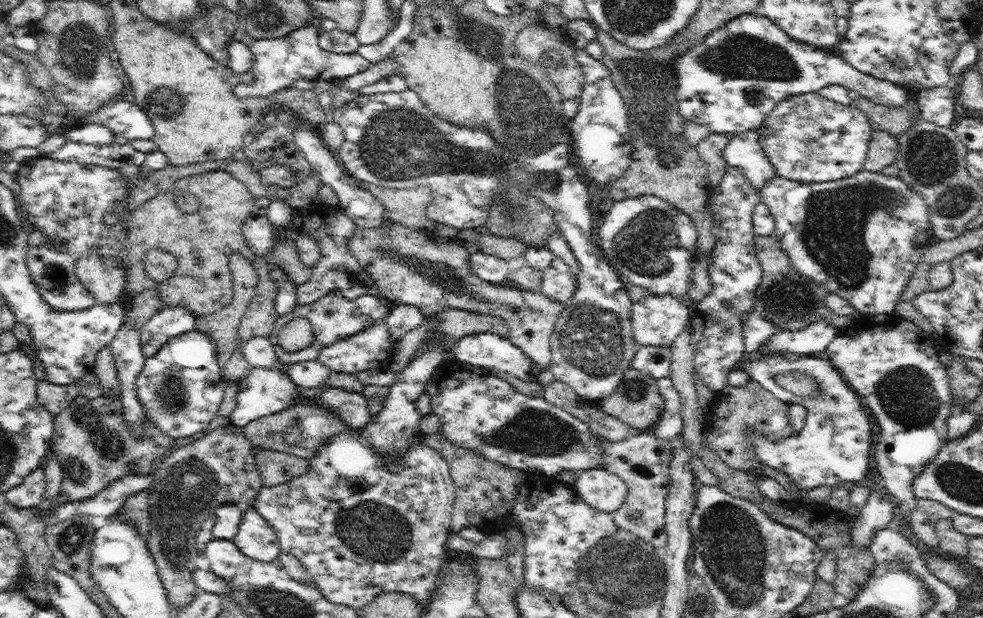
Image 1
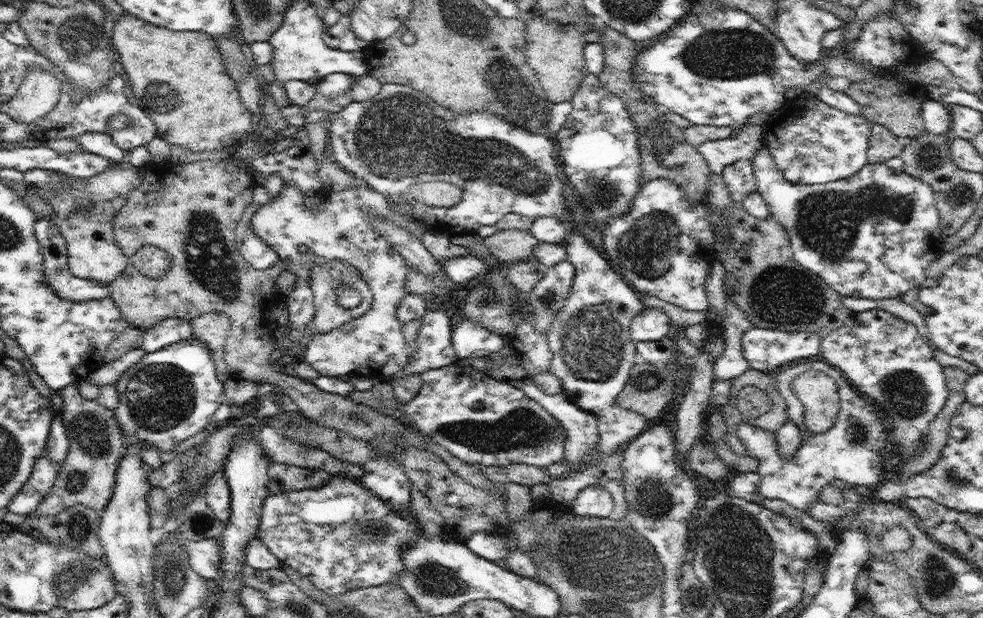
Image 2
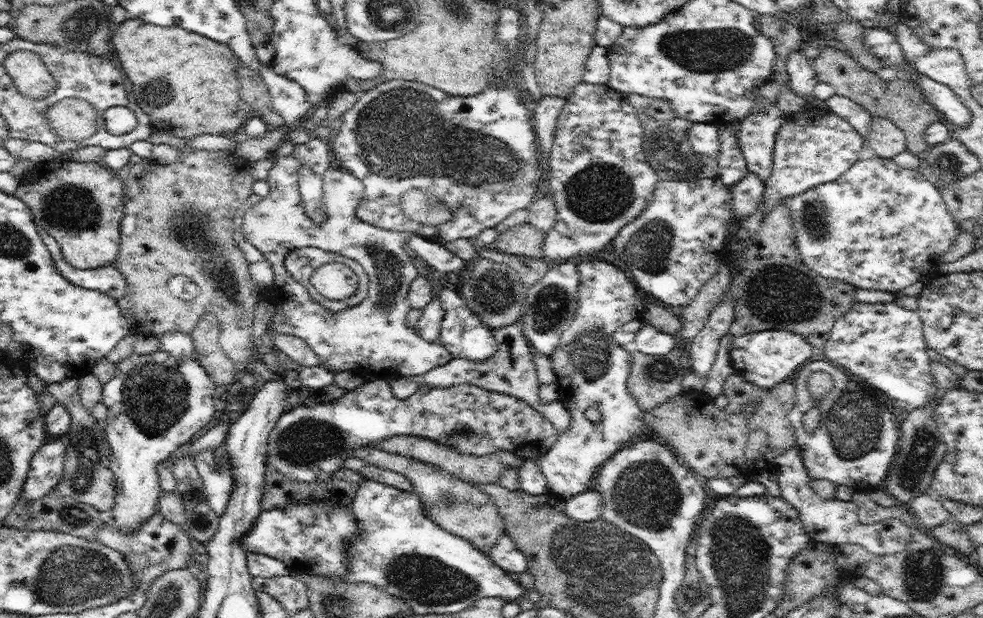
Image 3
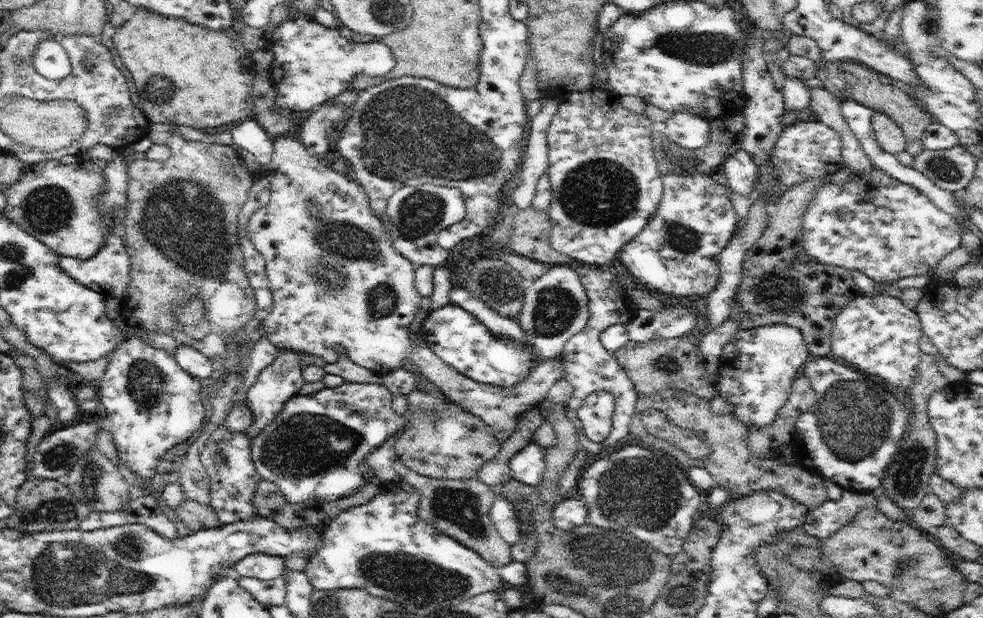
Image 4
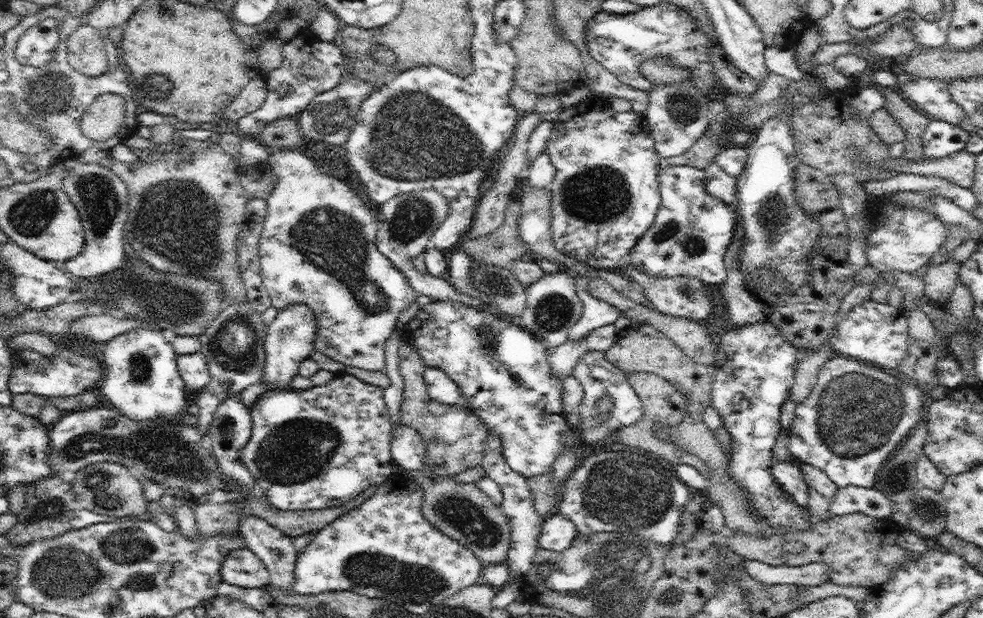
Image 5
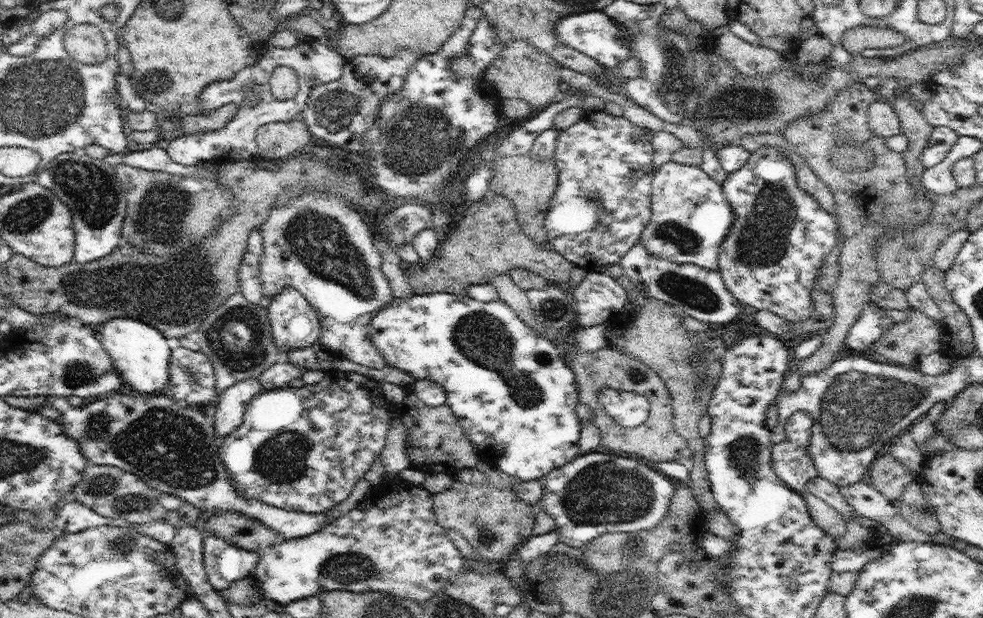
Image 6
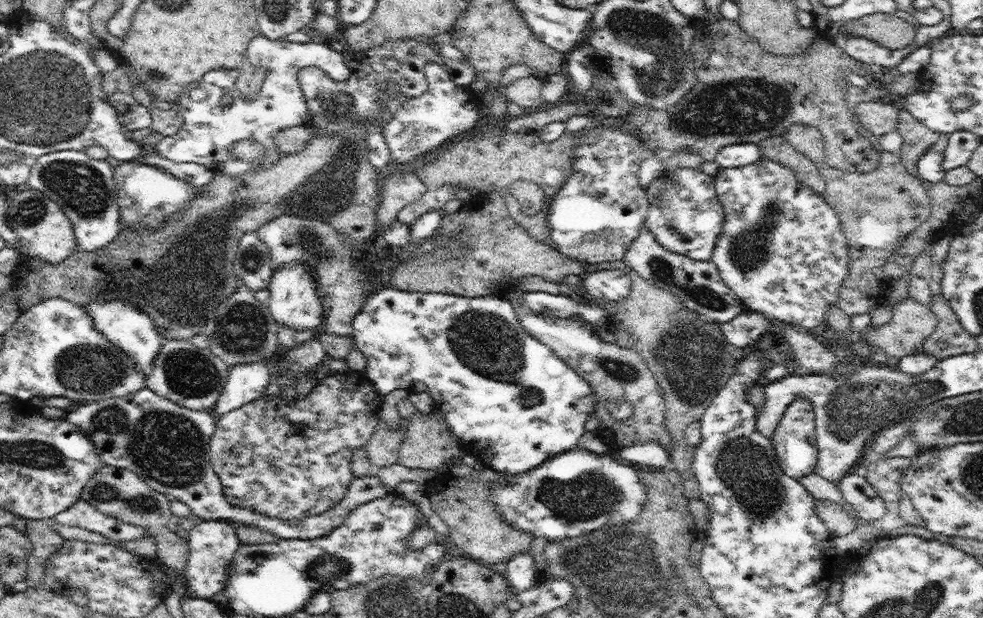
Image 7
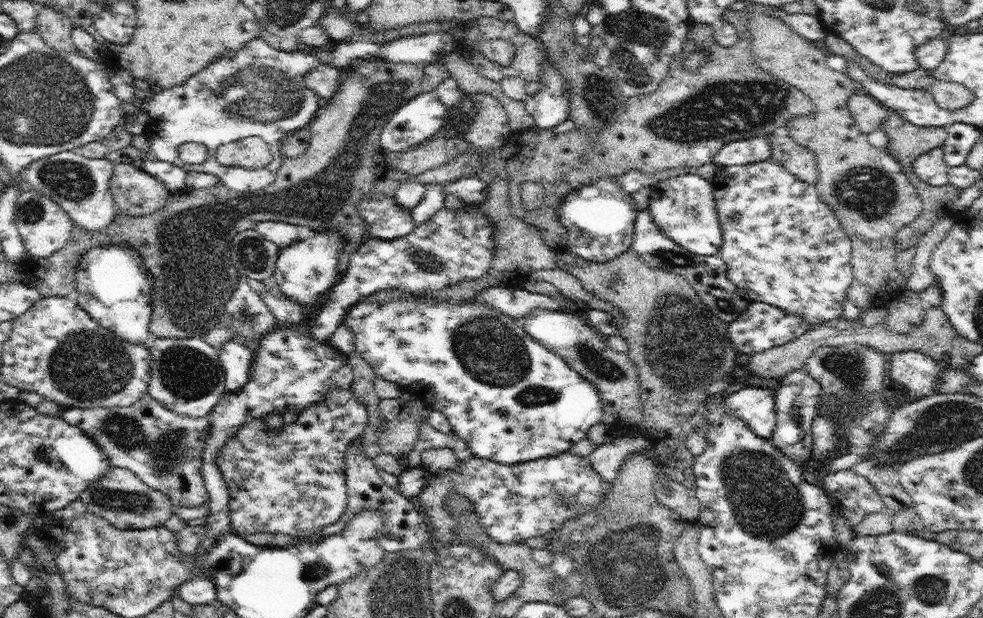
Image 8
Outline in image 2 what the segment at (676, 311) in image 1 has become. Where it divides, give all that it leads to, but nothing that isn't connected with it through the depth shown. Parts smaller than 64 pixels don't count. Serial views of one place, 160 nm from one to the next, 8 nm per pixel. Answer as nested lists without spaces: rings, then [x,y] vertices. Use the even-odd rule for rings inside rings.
[[[644,309],[631,322],[631,339],[636,341],[660,340],[667,335],[673,335],[673,324],[666,312],[660,309]]]

